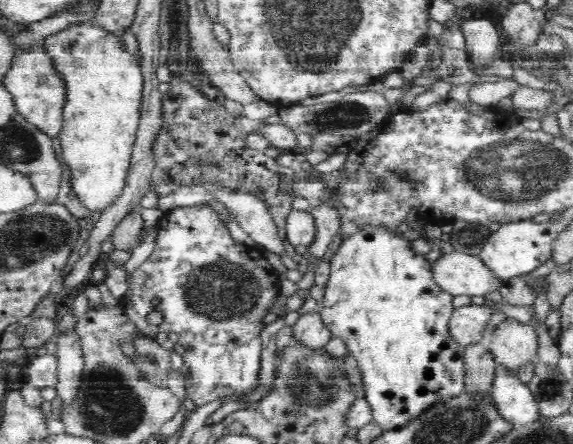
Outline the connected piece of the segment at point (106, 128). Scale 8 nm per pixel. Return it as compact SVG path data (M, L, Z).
M77 25L43 39L42 44L55 58L59 71L67 80L67 103L64 105L62 129L59 132L60 149L69 170L69 186L81 206L91 212L102 212L112 206L123 193L128 171L133 165L133 149L141 119L145 81L139 61L124 47L98 27Z

